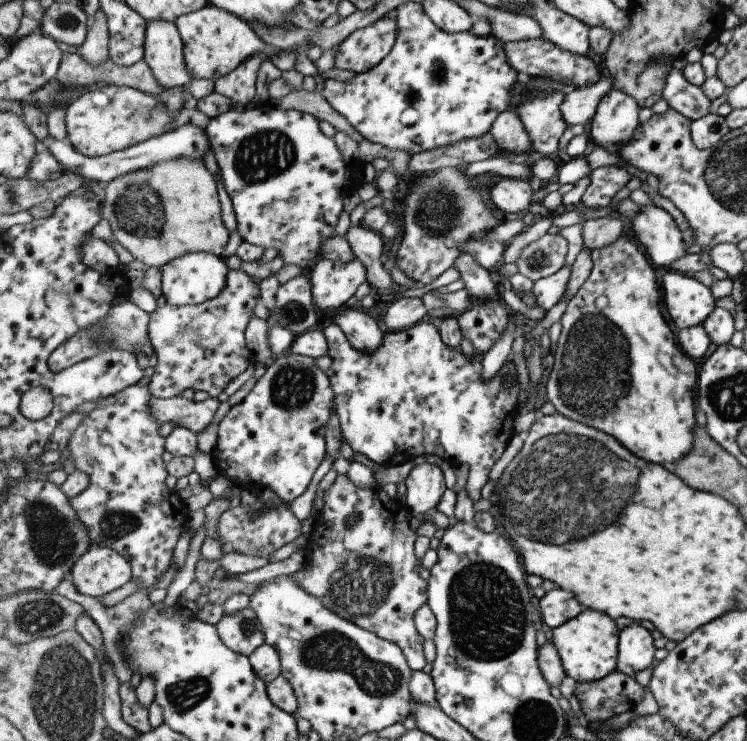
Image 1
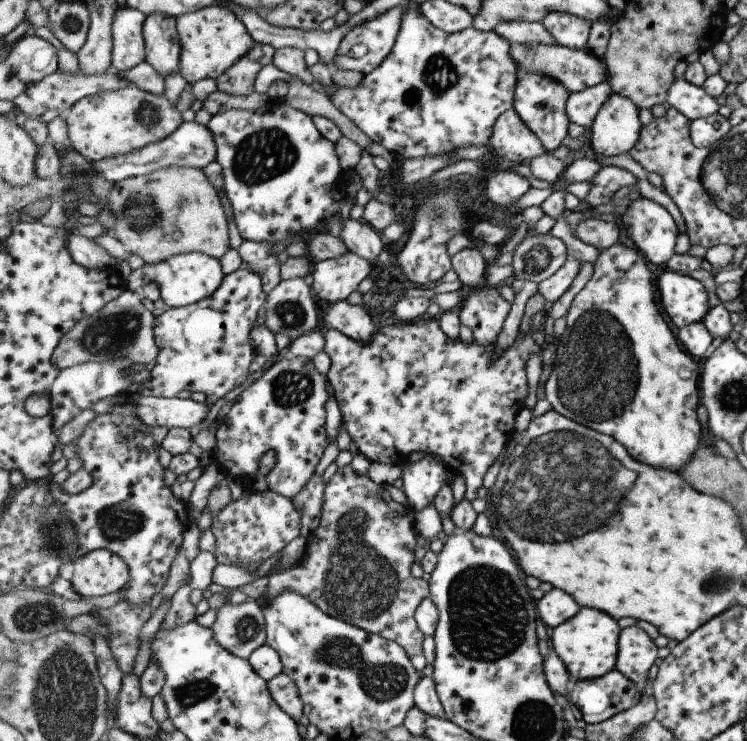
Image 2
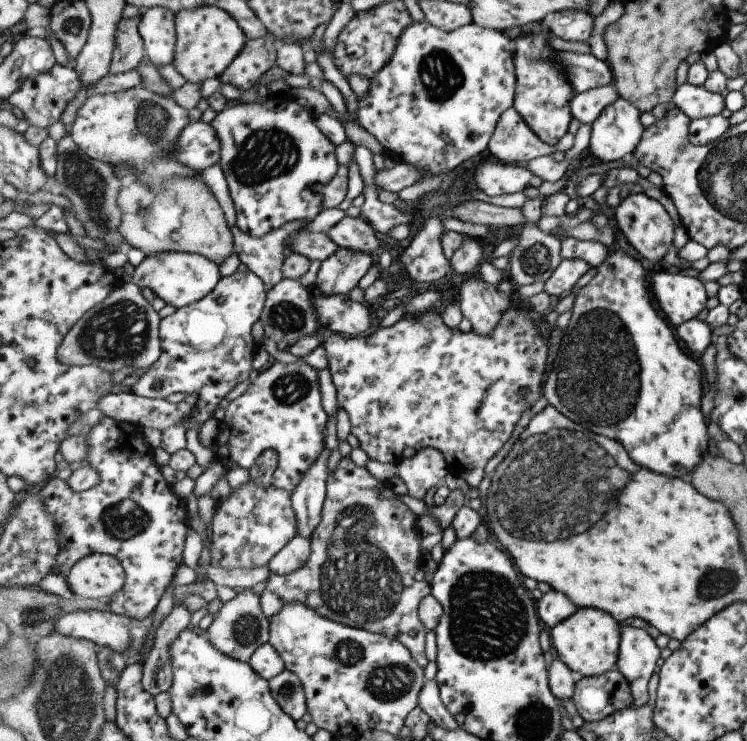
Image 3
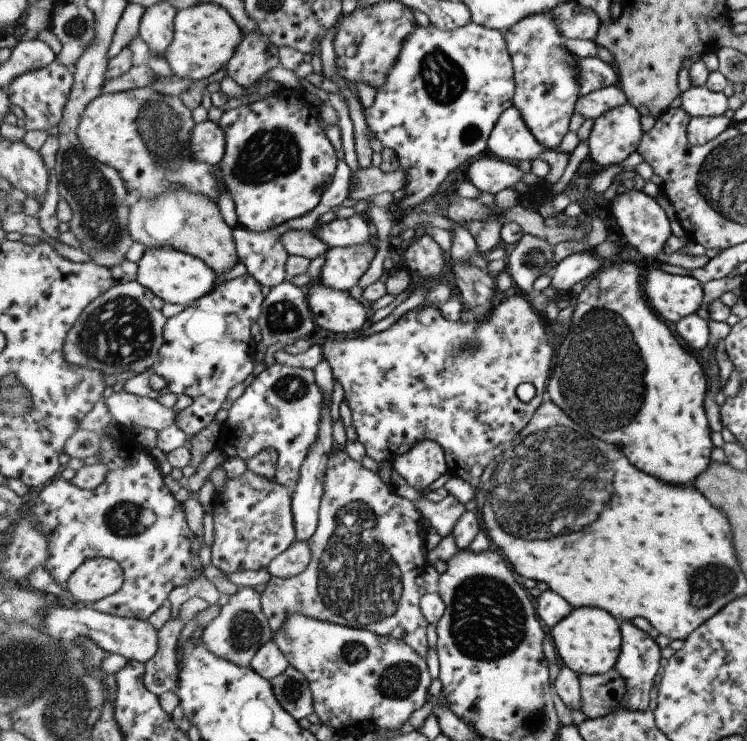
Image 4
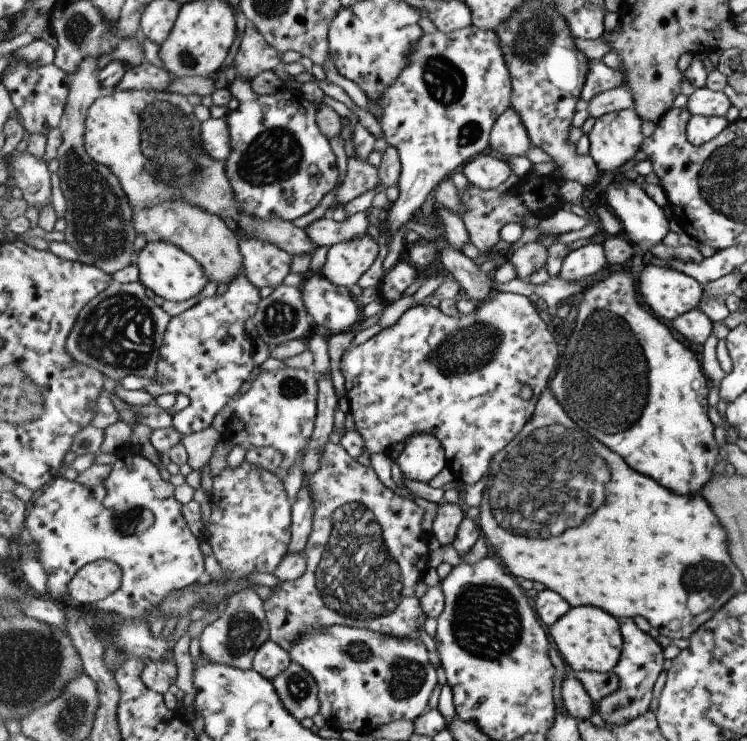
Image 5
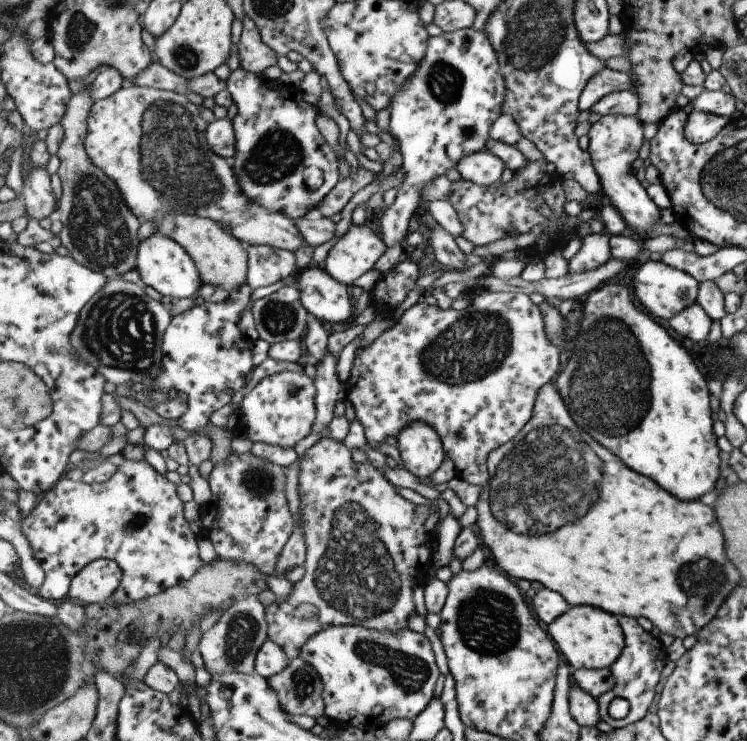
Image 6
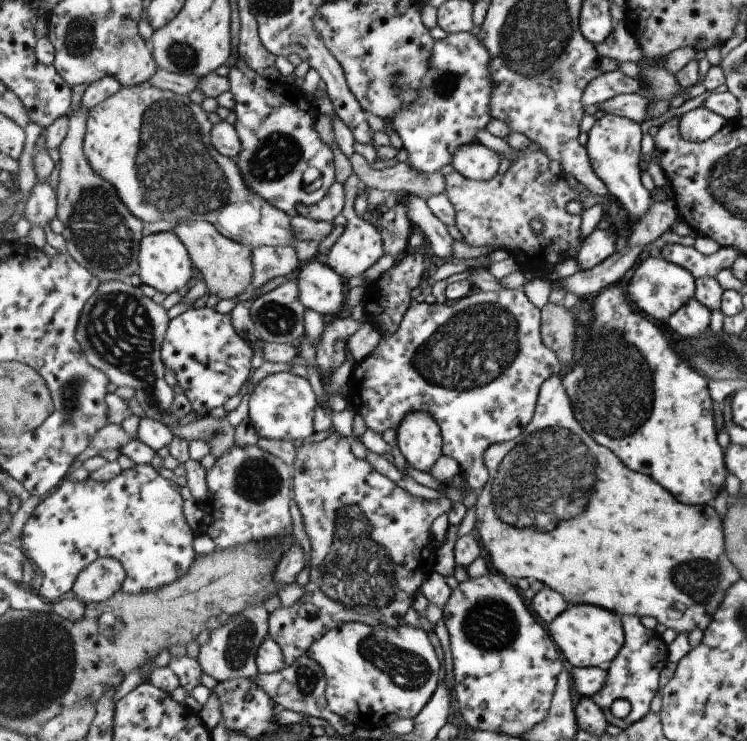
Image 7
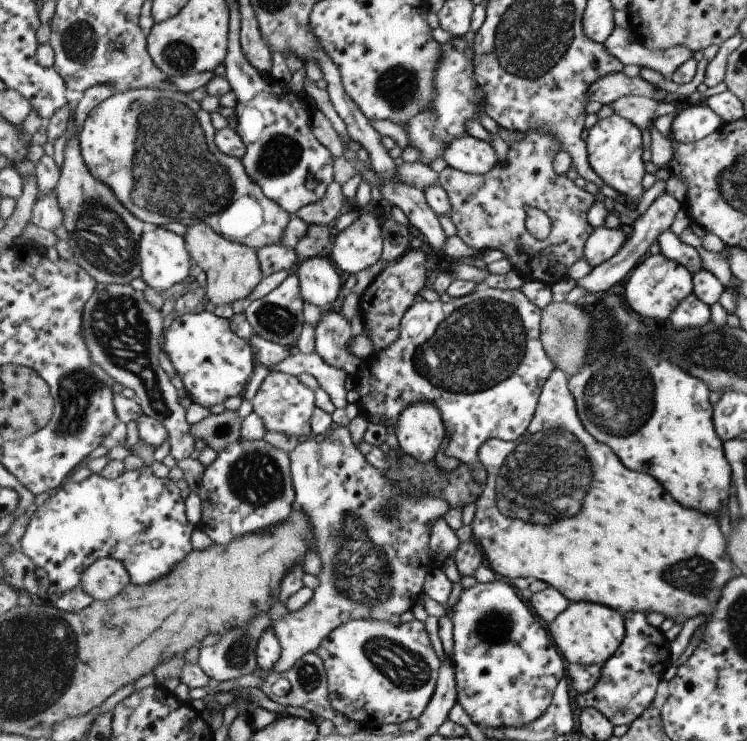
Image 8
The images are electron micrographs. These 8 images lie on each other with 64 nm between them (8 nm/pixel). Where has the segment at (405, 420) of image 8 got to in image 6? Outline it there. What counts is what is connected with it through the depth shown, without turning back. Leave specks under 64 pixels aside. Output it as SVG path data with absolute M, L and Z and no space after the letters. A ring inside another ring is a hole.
M417 422L403 430L397 439L403 467L415 477L429 479L441 468L446 451L434 427Z

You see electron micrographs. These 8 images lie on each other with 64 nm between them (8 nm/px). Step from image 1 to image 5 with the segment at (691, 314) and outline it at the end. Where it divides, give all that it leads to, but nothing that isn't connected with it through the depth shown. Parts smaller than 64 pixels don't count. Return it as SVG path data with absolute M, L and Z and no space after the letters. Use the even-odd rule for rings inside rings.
M653 260L644 268L639 278L640 294L644 302L647 302L647 305L651 306L651 310L655 314L659 314L659 318L663 318L663 320L675 321L678 317L699 307L703 300L703 285L695 278L664 263Z

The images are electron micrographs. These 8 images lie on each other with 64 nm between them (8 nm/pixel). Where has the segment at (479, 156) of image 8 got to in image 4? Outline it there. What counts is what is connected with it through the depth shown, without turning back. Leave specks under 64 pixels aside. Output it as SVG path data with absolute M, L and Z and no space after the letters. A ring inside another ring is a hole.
M483 156L473 161L465 170L465 177L481 192L499 194L501 190L512 189L519 182L535 182L539 180L532 172L526 172L511 162L503 162L499 158Z

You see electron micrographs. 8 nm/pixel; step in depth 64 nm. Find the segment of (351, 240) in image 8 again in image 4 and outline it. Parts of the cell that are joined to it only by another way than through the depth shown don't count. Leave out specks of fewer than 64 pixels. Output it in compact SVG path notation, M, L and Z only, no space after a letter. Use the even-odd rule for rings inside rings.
M375 244L360 246L331 247L319 276L324 286L339 291L349 291L369 270L375 258Z

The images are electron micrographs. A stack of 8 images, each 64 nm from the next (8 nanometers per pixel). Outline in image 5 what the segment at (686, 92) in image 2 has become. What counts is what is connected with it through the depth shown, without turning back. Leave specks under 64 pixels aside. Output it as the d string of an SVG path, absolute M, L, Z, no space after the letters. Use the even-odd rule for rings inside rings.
M705 86L695 88L688 96L686 104L692 116L703 117L725 117L730 106L729 100L722 91L711 91Z

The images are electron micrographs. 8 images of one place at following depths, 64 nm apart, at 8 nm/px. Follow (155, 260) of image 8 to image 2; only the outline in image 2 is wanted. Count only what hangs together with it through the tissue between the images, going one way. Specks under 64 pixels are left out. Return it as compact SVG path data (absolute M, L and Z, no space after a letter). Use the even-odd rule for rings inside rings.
M183 253L163 262L153 262L144 264L141 268L132 271L125 280L131 290L142 293L146 284L157 282L161 290L161 299L171 308L186 307L211 298L219 290L223 281L226 280L226 274L223 272L223 266L219 259L213 258L203 253Z

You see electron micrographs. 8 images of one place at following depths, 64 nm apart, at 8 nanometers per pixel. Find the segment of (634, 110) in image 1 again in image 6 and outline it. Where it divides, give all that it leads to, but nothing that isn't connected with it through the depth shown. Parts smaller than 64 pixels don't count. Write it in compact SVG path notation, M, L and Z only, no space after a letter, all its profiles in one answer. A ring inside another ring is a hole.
M606 115L601 117L590 128L588 133L590 146L588 152L594 160L595 169L602 178L602 188L618 211L625 224L633 231L634 238L646 240L668 235L678 239L691 236L679 223L666 224L663 222L662 209L649 198L647 190L638 181L637 171L633 162L639 159L639 150L645 144L643 138L643 123L632 115Z

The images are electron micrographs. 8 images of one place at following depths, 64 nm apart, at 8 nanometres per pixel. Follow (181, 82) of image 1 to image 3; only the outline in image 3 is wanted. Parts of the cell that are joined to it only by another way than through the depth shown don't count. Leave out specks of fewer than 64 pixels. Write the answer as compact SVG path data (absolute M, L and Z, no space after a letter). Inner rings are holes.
M163 6L145 10L139 32L146 46L146 54L153 65L157 67L173 64L178 41L175 12Z

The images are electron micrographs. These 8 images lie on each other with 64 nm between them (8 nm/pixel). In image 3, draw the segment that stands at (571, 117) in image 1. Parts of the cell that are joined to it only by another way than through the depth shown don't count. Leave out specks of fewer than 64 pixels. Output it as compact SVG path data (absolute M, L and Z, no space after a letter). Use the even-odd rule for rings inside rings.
M611 83L609 86L602 86L577 94L575 100L571 102L571 112L580 124L593 124L603 114L603 110L607 106L611 106L621 99L617 86Z

